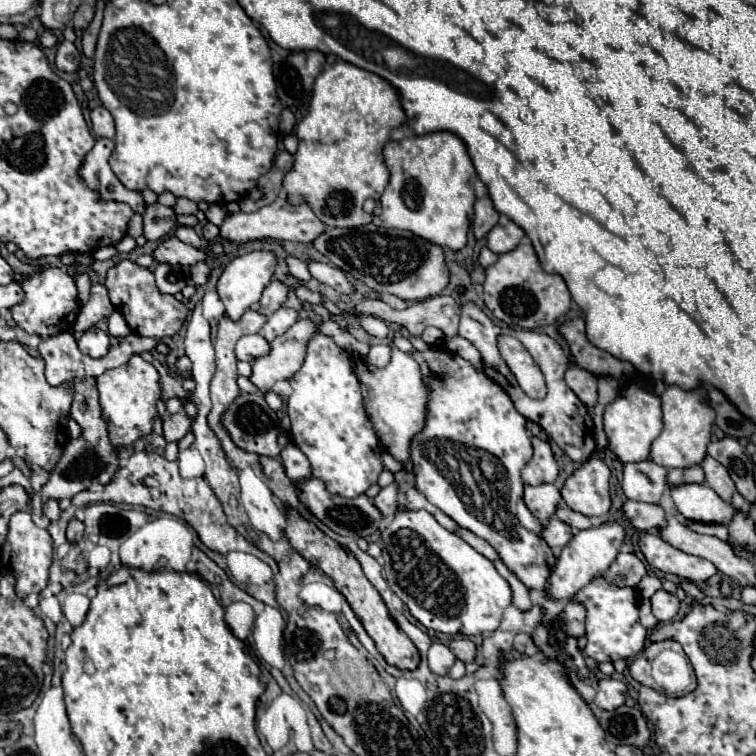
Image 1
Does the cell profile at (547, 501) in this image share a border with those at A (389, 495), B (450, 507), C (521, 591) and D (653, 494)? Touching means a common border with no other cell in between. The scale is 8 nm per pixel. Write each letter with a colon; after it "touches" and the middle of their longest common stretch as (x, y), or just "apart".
A: apart
B: touches (528, 507)
C: apart
D: apart

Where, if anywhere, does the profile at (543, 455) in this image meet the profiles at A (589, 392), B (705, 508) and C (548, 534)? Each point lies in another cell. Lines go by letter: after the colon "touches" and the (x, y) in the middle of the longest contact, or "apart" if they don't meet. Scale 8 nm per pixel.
A: apart
B: apart
C: apart

